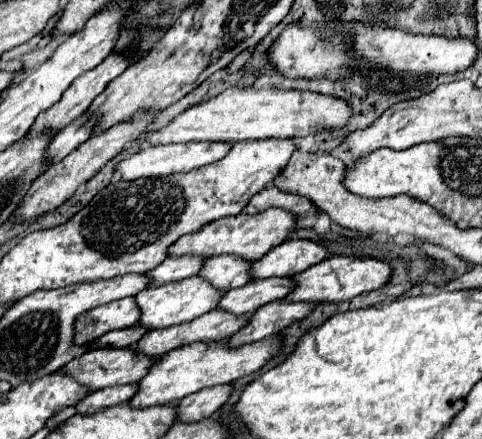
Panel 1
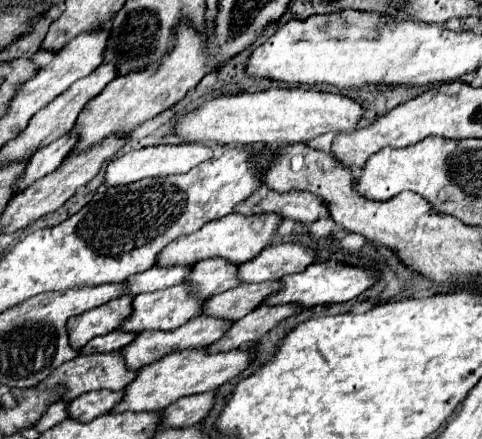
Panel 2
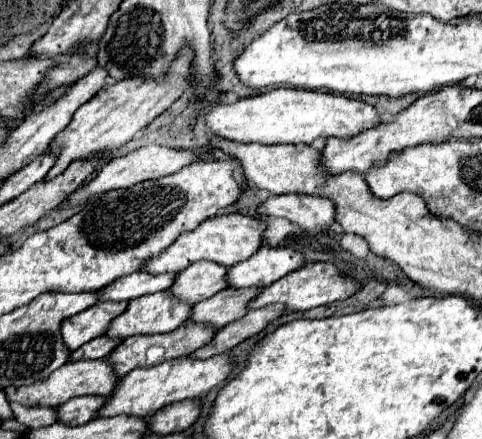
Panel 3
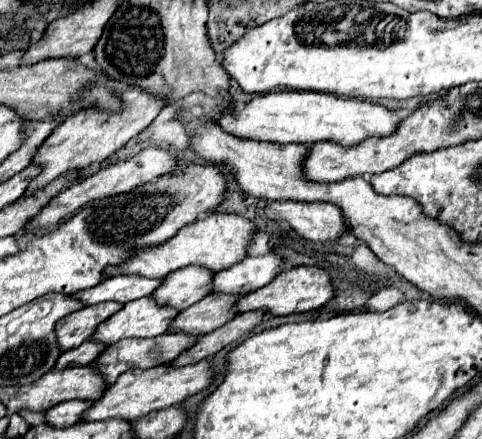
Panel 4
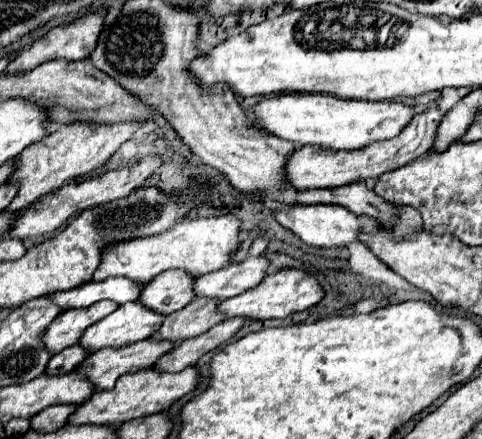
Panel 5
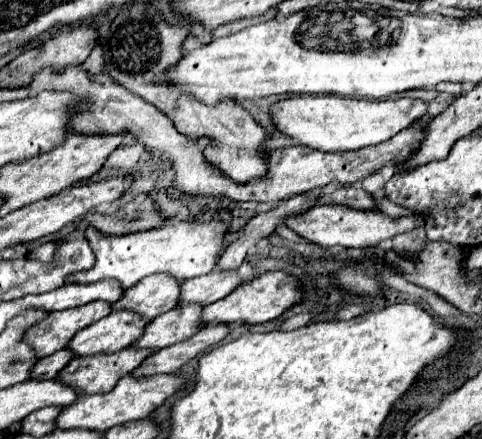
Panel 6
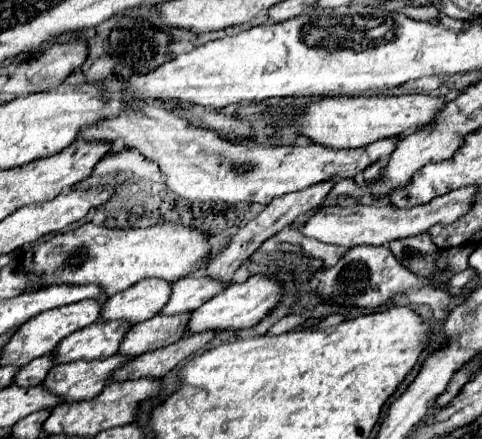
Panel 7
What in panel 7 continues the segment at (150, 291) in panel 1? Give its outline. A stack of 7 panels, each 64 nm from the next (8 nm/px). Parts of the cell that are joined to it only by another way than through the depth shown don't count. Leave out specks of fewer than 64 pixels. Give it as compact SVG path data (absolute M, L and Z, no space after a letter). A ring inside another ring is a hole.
M94 322L78 332L72 332L58 348L54 348L54 364L68 364L76 360L102 360L118 352L118 344L132 324L126 322Z

